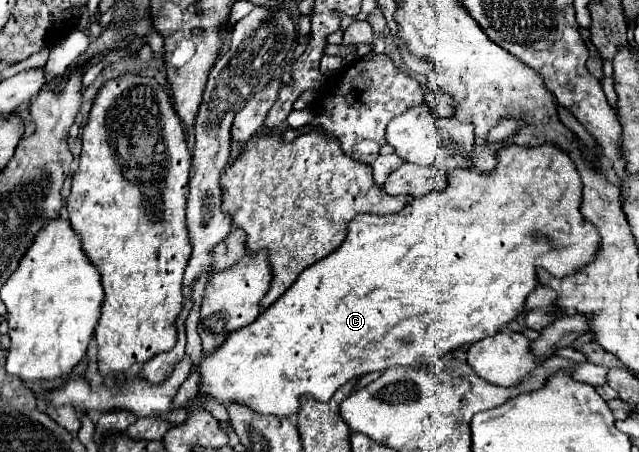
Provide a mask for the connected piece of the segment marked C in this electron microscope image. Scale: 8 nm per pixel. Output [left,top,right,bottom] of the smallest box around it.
[41,144,599,426]

